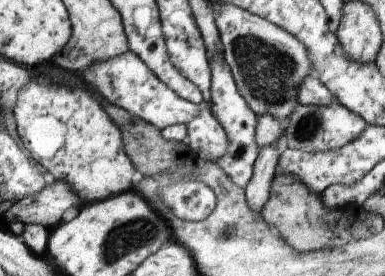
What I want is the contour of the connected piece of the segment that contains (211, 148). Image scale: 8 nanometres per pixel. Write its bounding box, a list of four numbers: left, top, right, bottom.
[186,100,229,161]

